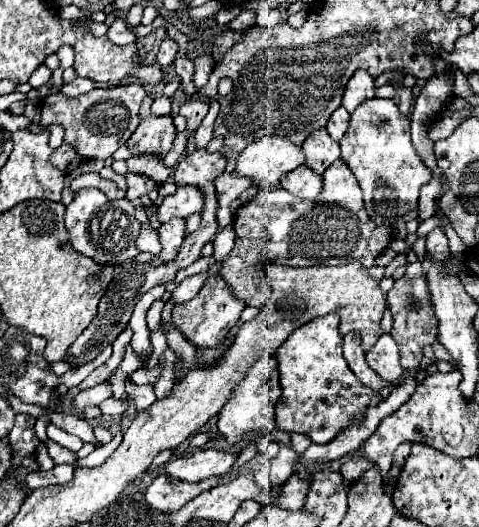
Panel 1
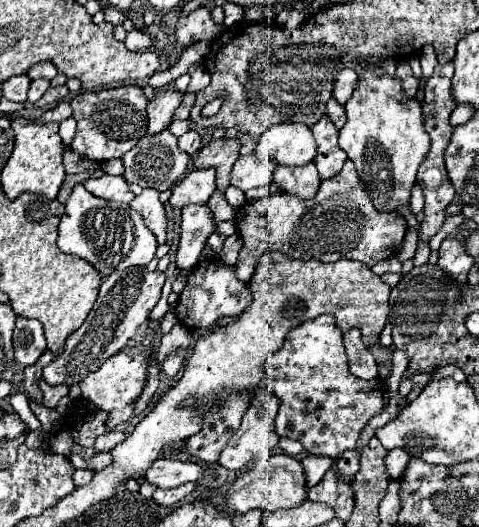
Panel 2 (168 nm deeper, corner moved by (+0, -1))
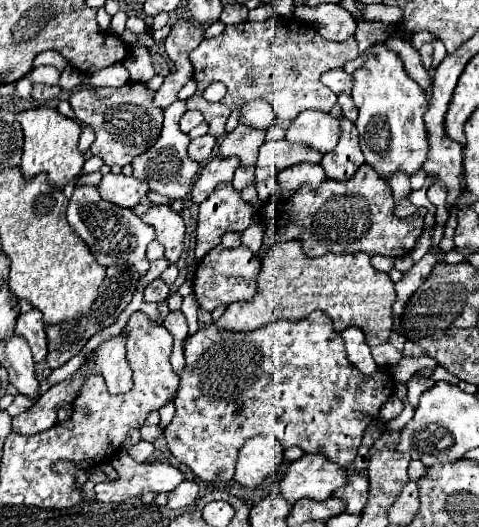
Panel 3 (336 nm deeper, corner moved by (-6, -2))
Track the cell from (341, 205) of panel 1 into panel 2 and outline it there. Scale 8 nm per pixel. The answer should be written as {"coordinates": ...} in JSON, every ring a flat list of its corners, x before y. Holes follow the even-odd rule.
{"coordinates":[[347,159,345,167,335,177,321,182,313,199,301,201,289,193,275,193,249,201,237,213,235,227,239,237,243,237,243,249,239,253,239,261,235,263,235,275,241,283,251,283,263,253,271,249,289,251,291,245,295,259,335,263,345,257,373,267,401,249,407,221,399,213,377,213,377,209,373,209,357,173,353,175,353,161]]}

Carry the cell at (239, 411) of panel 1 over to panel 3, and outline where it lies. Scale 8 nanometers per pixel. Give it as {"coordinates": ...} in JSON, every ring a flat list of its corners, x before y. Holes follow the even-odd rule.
{"coordinates":[[255,436,239,450,235,482,243,488,257,488,265,478,279,472,283,462,283,448,275,438]]}

